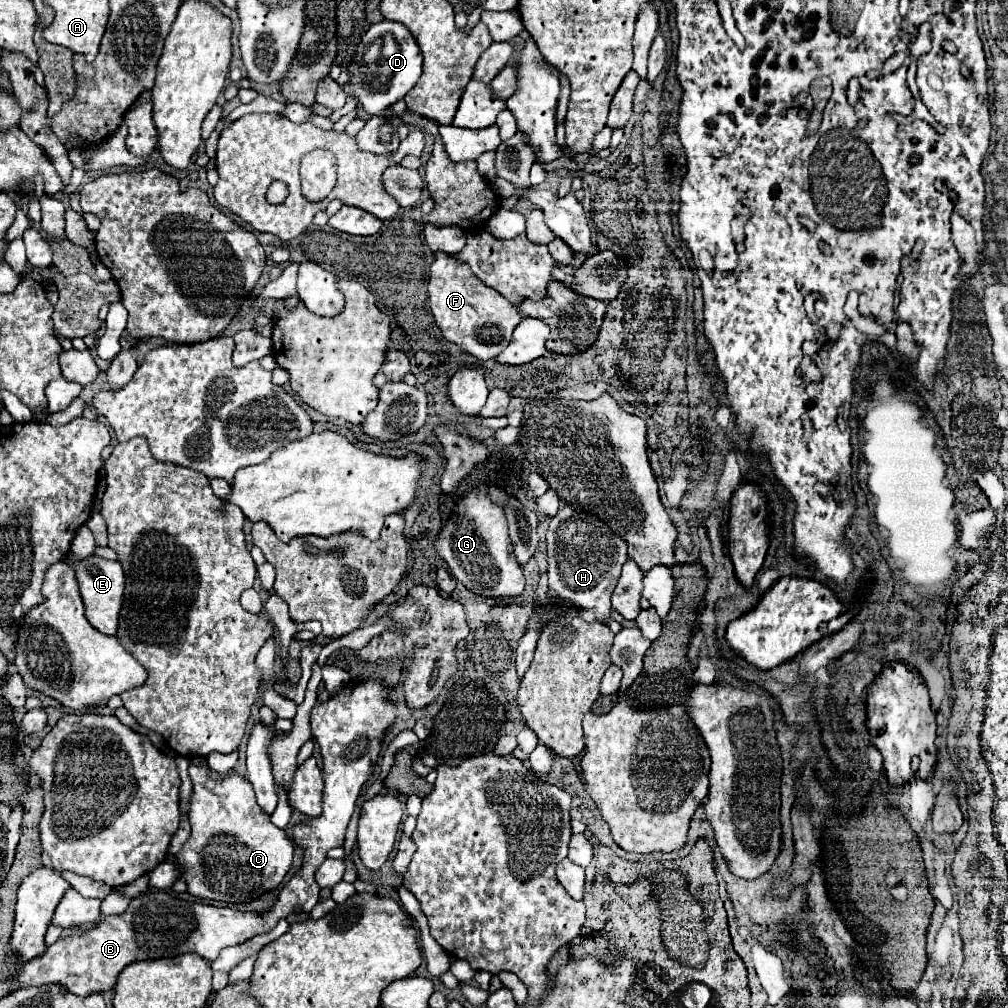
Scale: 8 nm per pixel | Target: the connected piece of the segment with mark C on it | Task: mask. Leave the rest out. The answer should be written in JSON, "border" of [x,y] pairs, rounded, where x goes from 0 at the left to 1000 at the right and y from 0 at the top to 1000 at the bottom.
{"border":[[[188,761],[188,771],[191,775],[191,787],[188,793],[188,816],[189,816],[189,830],[184,834],[176,852],[184,858],[182,872],[188,878],[188,886],[201,892],[213,894],[253,894],[265,884],[277,880],[281,870],[285,868],[289,854],[291,854],[291,836],[287,834],[285,826],[269,816],[269,811],[255,801],[251,781],[235,767],[225,767],[219,777],[211,777],[207,773],[203,761]]]}

